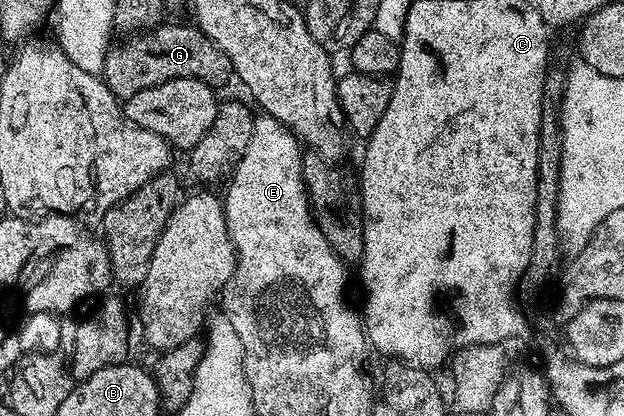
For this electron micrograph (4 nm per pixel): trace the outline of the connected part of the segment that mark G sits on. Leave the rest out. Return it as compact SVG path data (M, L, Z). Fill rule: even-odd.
M167 23L128 35L124 44L116 43L108 50L101 76L120 101L127 101L140 90L149 90L149 86L161 86L161 82L177 78L197 78L212 86L220 86L232 79L229 58L204 32L190 23Z

